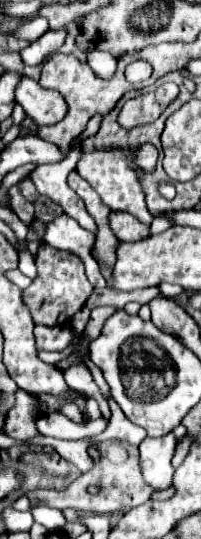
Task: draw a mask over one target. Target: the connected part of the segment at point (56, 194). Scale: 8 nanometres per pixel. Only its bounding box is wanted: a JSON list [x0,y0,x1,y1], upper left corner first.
[29,140,97,232]

